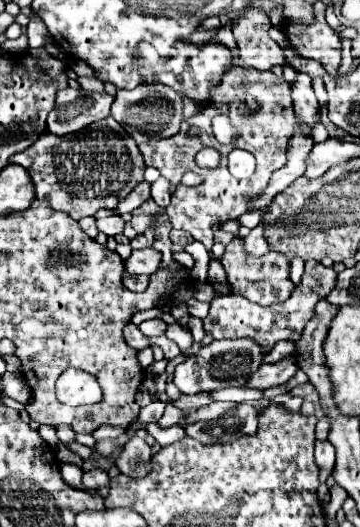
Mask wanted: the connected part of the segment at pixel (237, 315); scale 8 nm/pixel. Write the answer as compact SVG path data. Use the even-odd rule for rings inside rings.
M309 259L309 261L305 261L301 282L295 286L293 295L285 303L275 303L275 305L263 307L263 305L251 303L245 297L235 295L235 293L229 293L229 295L223 295L223 297L215 297L211 301L209 315L203 321L205 333L211 335L213 339L249 337L257 345L263 347L263 353L269 353L277 341L297 341L301 337L303 327L315 315L317 299L327 297L335 288L336 283L337 273L333 269L323 267L315 259Z

